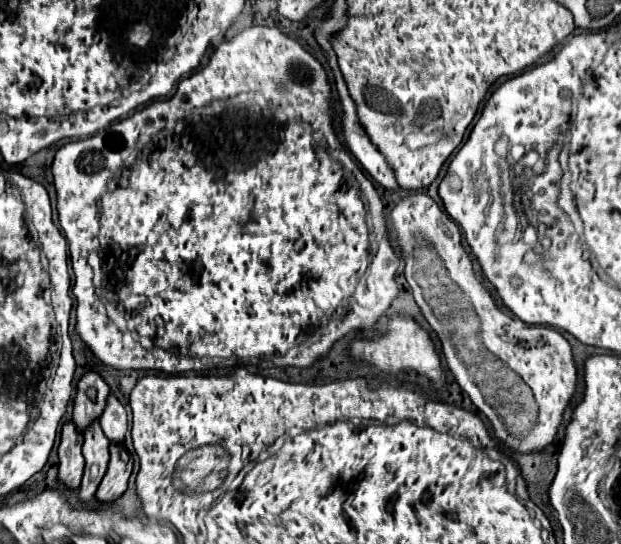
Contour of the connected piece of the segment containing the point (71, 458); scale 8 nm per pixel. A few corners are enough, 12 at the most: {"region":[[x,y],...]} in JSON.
{"region":[[73,422],[61,432],[57,480],[79,488],[83,434]]}

